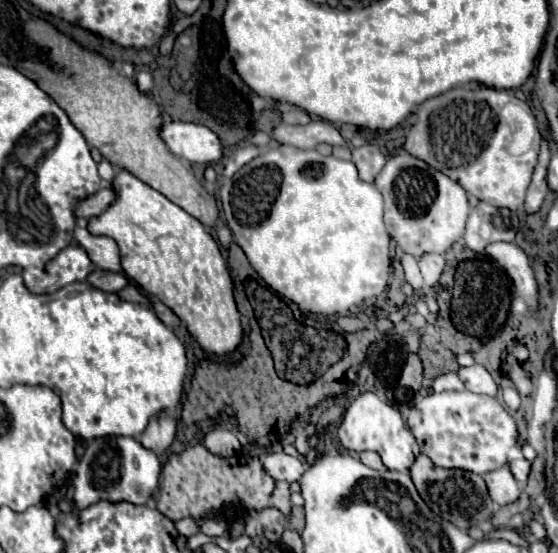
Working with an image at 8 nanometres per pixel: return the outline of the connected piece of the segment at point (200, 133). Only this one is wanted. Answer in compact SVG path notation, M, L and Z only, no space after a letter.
M168 121L164 123L162 137L172 153L190 163L212 165L218 163L224 155L224 145L220 137L204 125Z

